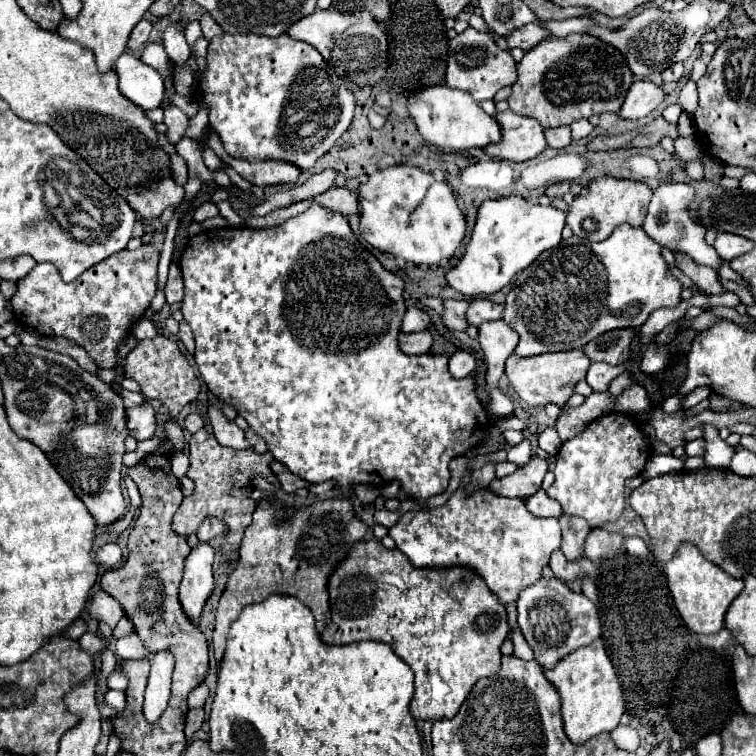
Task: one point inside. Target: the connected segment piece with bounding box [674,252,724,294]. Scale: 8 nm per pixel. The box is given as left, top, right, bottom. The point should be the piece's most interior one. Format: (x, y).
(704, 277)

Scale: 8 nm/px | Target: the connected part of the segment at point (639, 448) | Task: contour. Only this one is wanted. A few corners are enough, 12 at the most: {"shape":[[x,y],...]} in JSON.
{"shape":[[604,414],[560,446],[546,492],[592,528],[616,522],[650,442]]}

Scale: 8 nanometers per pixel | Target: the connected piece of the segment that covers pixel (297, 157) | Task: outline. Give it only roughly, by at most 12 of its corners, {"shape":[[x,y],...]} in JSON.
{"shape":[[222,34],[196,86],[232,158],[308,170],[356,100],[316,48]]}

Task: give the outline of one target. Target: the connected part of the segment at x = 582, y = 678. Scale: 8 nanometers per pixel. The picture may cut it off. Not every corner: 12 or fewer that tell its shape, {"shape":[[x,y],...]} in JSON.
{"shape":[[602,640],[542,672],[572,744],[612,732],[626,710]]}

